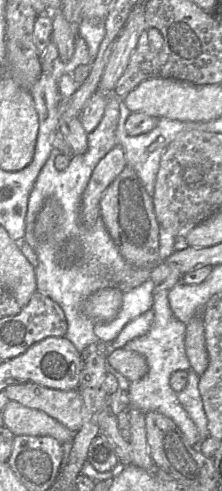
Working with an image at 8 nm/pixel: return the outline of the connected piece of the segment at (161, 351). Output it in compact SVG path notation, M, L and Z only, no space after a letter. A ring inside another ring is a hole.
M160 291L154 294L152 310L154 320L149 331L129 341L123 348L142 354L148 364L148 373L141 379L129 383L128 396L130 406L139 409L143 413L150 411L159 412L174 421L185 435L189 444L194 447L203 442L194 422L186 410L180 404L177 392L170 385L170 376L177 370L191 369L185 350L186 324L178 320L173 314L168 300L168 291Z

